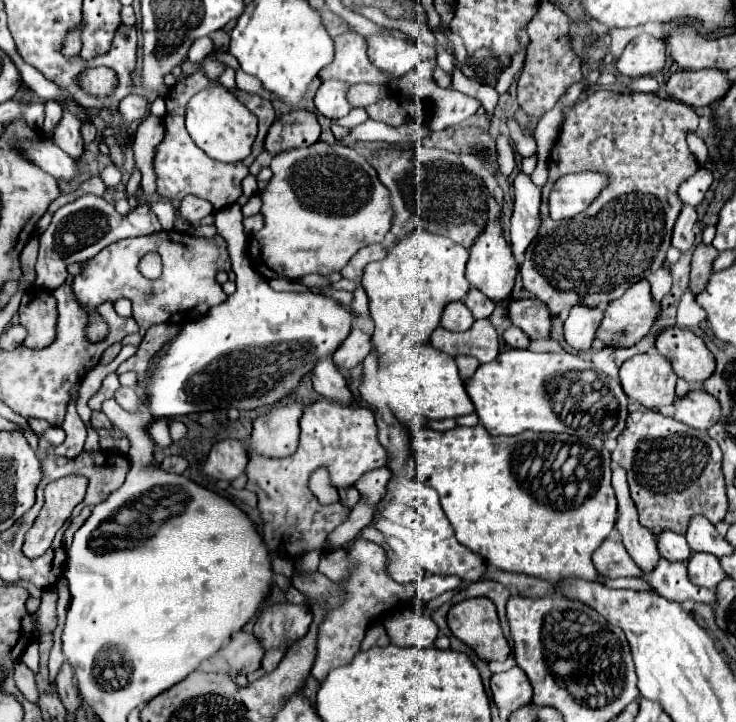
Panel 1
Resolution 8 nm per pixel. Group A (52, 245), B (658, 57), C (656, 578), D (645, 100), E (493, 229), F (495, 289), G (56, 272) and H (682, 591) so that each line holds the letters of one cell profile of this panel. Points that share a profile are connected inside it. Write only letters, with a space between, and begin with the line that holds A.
A G
B
C H
D
E F

